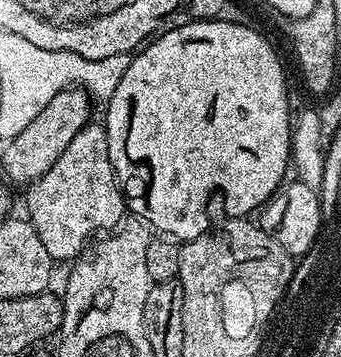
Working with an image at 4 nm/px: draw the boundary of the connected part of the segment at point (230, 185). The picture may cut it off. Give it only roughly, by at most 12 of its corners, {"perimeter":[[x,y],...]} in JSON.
{"perimeter":[[191,19],[105,103],[126,208],[179,243],[291,164],[283,61]]}

